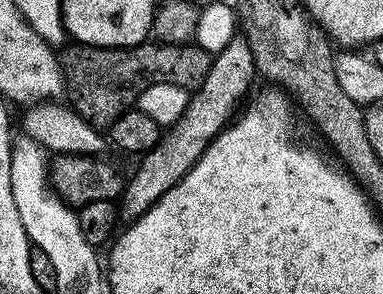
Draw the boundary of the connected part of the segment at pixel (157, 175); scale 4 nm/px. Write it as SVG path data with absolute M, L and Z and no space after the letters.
M234 37L222 51L212 56L207 75L196 91L190 94L187 109L183 109L183 117L164 128L159 142L140 156L138 163L141 164L134 169L130 179L128 176L119 196L119 215L122 220L132 221L147 213L159 201L159 197L163 197L163 193L171 190L196 165L213 138L224 131L234 118L233 109L243 95L250 94L249 86L256 75L257 66L251 57L249 40L244 37Z

